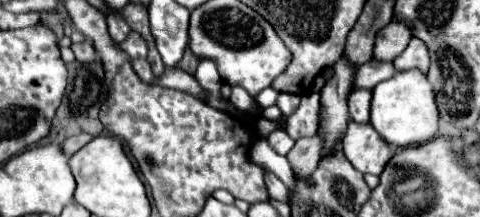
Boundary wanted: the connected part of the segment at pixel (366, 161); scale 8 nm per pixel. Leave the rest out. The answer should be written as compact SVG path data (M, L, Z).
M349 122L343 150L355 170L379 176L387 162L395 156L395 148L387 144L371 124Z

